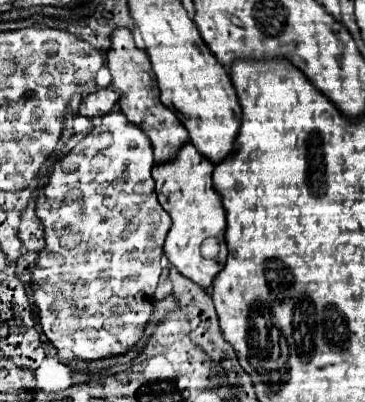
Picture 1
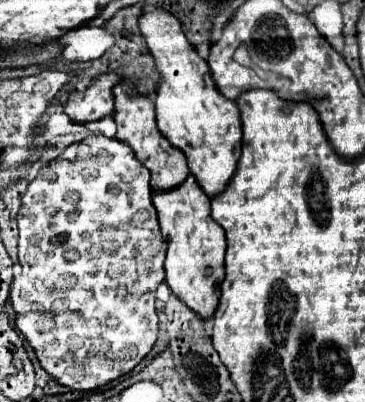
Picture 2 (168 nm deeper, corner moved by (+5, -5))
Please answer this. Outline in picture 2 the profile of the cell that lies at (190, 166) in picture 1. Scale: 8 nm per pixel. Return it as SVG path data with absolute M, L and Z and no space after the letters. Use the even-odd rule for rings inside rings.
M193 174L173 190L157 190L153 192L153 204L157 208L159 224L163 240L167 242L167 258L165 258L165 282L173 290L175 296L185 300L197 314L203 318L211 318L217 308L221 278L225 276L225 230L209 216L211 204L209 196L203 192ZM211 266L211 274L205 274L205 268Z

